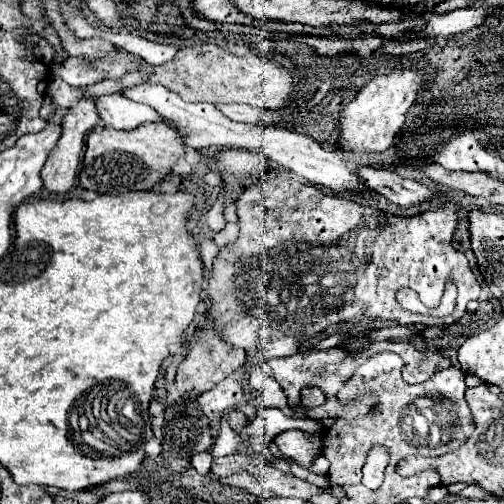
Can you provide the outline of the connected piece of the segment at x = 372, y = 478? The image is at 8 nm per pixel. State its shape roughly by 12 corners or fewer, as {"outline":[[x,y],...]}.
{"outline":[[378,446],[370,448],[362,484],[376,490],[384,480],[390,452]]}

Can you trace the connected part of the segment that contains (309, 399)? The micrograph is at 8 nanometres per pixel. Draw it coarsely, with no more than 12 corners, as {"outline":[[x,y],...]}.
{"outline":[[302,392],[302,406],[324,402],[322,392]]}

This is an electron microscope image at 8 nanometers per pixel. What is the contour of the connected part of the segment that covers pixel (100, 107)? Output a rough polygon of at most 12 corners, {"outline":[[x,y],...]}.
{"outline":[[122,94],[96,98],[106,126],[134,130],[146,122],[170,124],[154,108]]}

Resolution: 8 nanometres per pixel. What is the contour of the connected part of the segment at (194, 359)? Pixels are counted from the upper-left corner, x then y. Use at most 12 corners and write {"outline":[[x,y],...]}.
{"outline":[[208,332],[176,370],[182,398],[212,390],[246,352]]}

